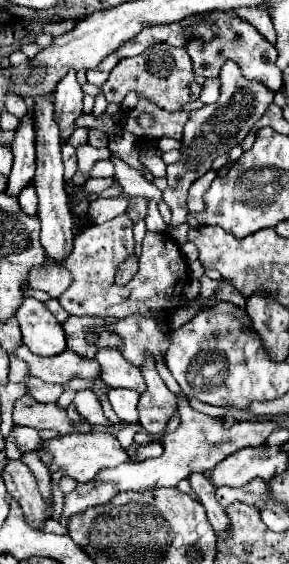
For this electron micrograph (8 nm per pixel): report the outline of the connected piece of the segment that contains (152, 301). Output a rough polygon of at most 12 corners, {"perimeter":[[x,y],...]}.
{"perimeter":[[127,214],[75,234],[61,262],[71,316],[153,316],[187,306],[187,264],[147,232],[121,288],[109,260],[133,238]]}

